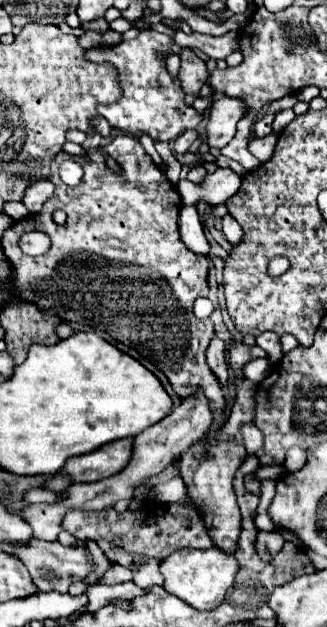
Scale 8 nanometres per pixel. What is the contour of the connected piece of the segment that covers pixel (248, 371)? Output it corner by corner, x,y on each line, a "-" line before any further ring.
257,358
257,360
251,360
245,368
243,368
243,372
245,372
245,378
247,380
251,380
251,382
261,382
261,380
265,380
269,374
271,374
271,362
267,360
267,358

